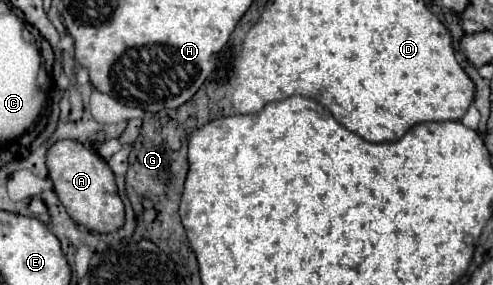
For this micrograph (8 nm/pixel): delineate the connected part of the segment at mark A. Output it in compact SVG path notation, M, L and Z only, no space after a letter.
M56 141L46 153L48 177L68 215L94 233L112 233L124 225L124 203L118 195L114 173L108 163L78 141Z

